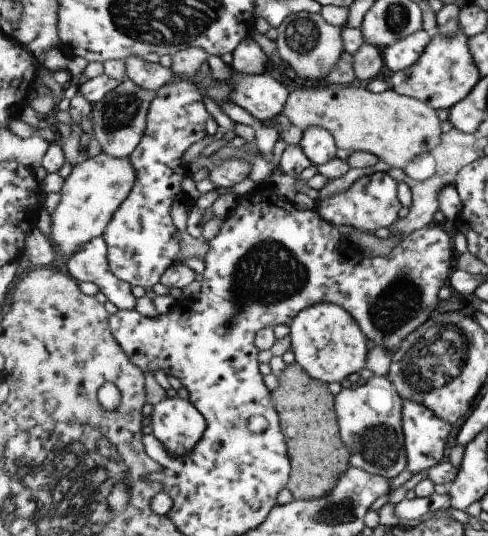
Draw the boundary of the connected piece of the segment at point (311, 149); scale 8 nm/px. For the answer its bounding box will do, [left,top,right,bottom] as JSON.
[301,126,339,166]

